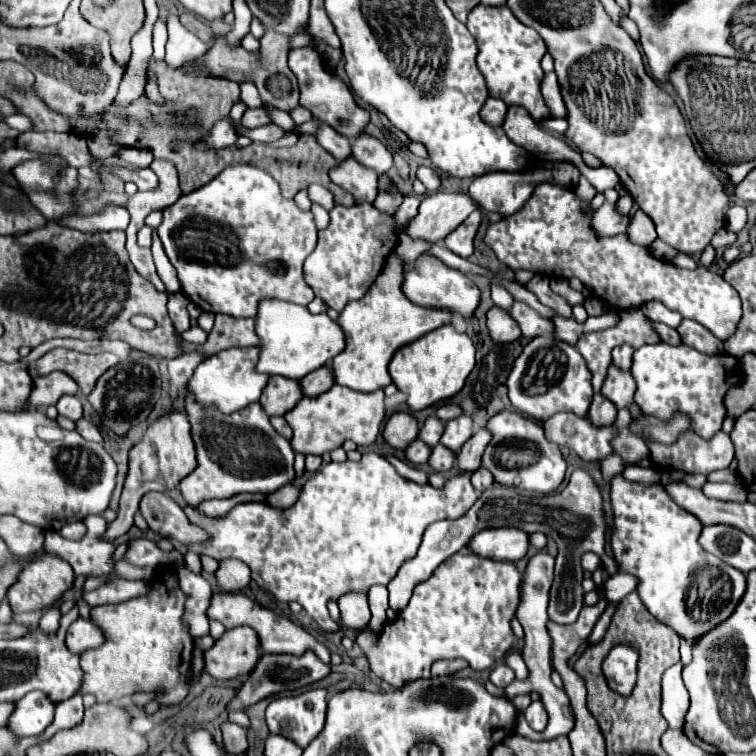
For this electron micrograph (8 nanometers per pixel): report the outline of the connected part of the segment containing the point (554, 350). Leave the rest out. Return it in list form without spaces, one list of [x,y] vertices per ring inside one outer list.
[[[535,337],[525,345],[523,353],[515,361],[511,377],[507,379],[507,387],[511,405],[519,413],[537,421],[545,421],[561,411],[587,415],[593,399],[591,371],[587,369],[583,357],[573,345],[555,337]]]

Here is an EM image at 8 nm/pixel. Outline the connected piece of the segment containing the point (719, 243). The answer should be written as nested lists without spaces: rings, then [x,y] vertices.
[[[721,229],[721,231],[713,237],[711,245],[713,245],[715,249],[721,249],[721,247],[729,247],[729,245],[733,245],[735,239],[737,239],[735,233],[731,233],[731,231],[727,231],[727,229]]]

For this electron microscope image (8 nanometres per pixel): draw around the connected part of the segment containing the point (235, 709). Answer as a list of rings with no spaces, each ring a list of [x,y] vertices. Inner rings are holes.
[[[235,703],[229,710],[228,710],[228,719],[229,721],[241,725],[245,728],[248,728],[250,725],[250,720],[247,715],[242,711],[241,706],[239,703]]]

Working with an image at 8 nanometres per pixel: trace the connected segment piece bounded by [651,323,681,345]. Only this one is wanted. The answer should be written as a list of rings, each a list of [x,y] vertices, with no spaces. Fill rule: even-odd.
[[[653,323],[651,327],[653,327],[655,333],[657,333],[663,341],[667,341],[669,345],[679,345],[679,343],[681,343],[681,337],[679,337],[679,333],[677,333],[673,327],[667,327],[665,323]]]

